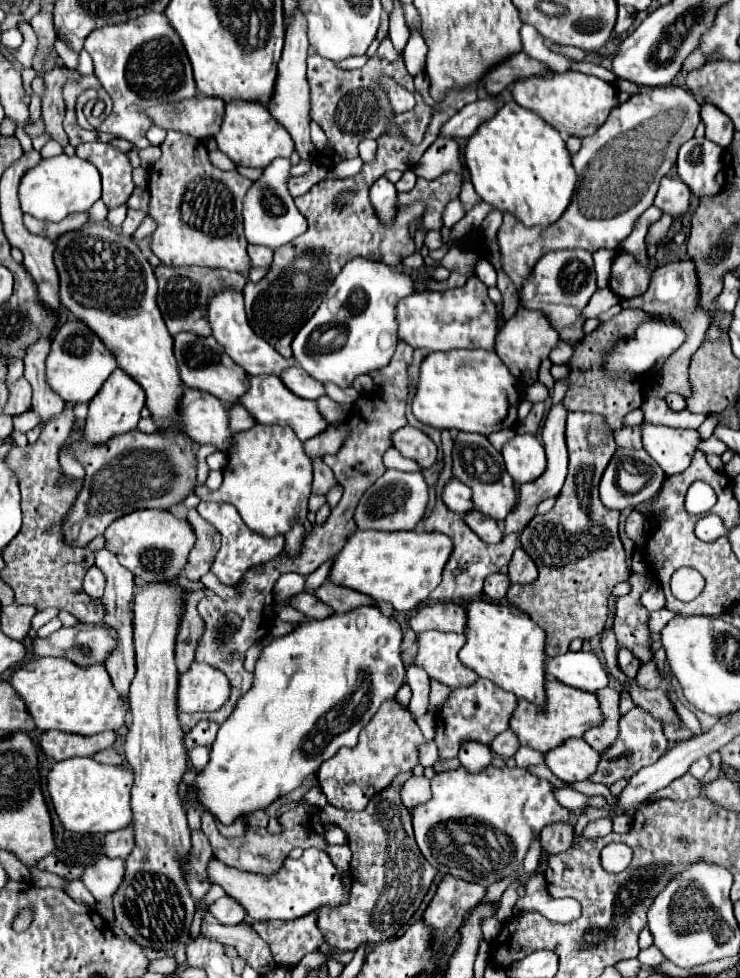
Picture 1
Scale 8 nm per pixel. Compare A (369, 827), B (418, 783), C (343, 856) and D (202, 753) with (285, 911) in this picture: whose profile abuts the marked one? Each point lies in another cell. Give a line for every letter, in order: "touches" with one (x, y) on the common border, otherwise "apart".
A: touches (338, 905)
B: apart
C: touches (332, 860)
D: apart

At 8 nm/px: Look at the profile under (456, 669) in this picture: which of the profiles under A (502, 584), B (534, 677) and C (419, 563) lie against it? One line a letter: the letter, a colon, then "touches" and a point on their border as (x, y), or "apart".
A: apart
B: touches (462, 662)
C: apart

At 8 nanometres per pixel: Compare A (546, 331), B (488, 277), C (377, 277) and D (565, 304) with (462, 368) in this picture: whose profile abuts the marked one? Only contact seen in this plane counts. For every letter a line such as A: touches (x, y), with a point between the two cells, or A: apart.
A: touches (506, 366)
B: apart
C: apart
D: apart

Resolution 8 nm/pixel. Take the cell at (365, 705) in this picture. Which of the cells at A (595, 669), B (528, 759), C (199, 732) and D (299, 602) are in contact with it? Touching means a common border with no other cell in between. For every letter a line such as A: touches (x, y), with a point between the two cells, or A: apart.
A: apart
B: apart
C: touches (216, 735)
D: touches (320, 618)

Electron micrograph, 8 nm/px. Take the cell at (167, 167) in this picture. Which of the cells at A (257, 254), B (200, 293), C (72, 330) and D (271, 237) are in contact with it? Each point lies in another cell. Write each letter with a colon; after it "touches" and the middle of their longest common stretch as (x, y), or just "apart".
A: touches (248, 257)
B: touches (200, 266)
C: apart
D: touches (241, 214)

